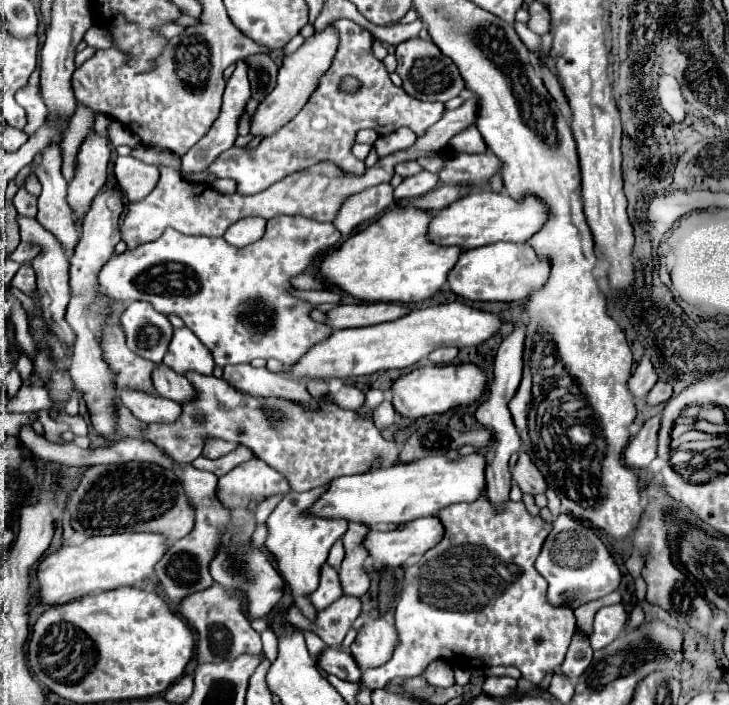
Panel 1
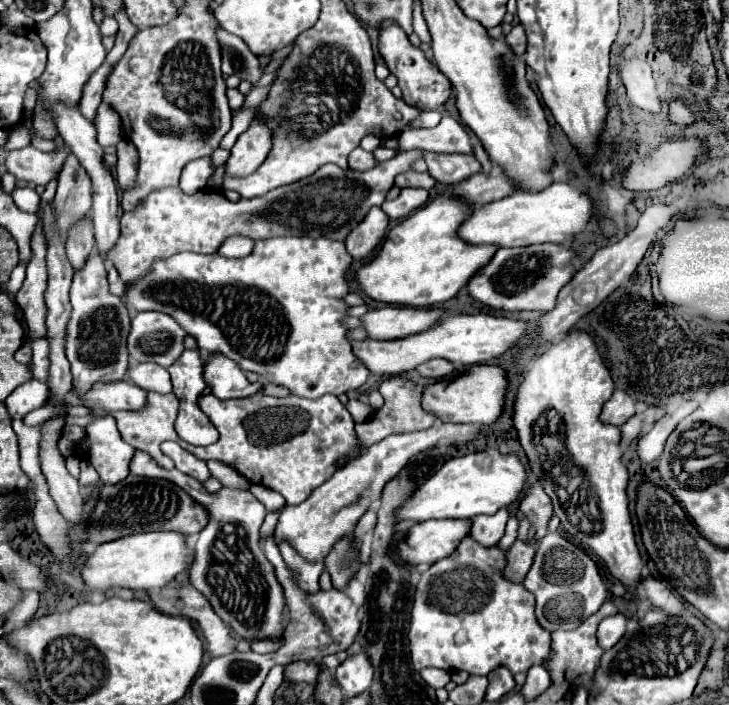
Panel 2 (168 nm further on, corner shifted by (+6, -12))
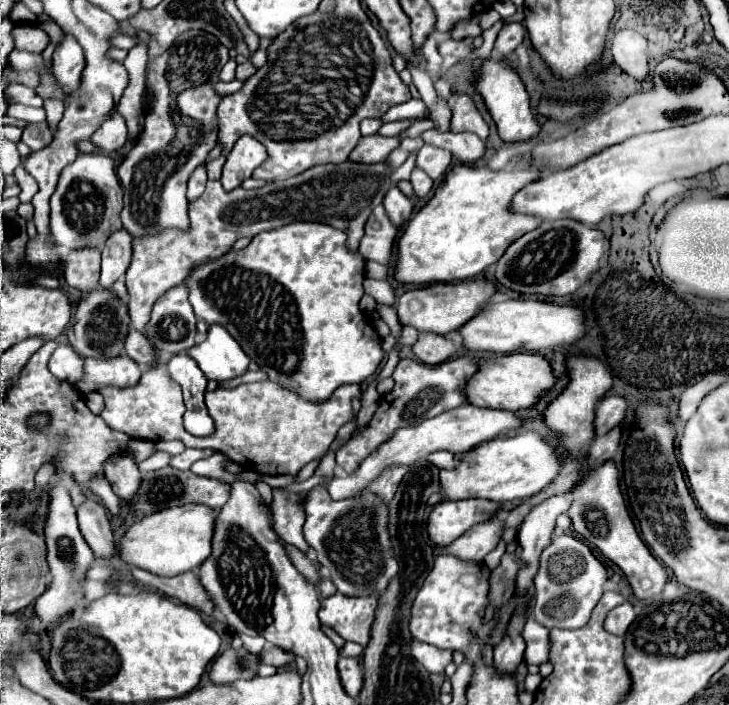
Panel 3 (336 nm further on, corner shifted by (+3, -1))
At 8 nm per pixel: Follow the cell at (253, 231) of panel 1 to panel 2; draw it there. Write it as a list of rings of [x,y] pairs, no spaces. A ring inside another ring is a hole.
[[[230,236],[230,240],[222,242],[222,248],[218,248],[218,254],[226,258],[244,258],[252,250],[254,250],[254,240],[246,236]]]

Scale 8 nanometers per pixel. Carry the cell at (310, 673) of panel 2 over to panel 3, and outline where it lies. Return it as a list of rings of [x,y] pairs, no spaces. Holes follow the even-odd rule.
[[[265,647],[261,653],[259,653],[259,657],[261,657],[261,663],[267,663],[267,665],[273,665],[273,667],[283,667],[283,665],[287,665],[287,663],[291,663],[295,657],[291,655],[291,653],[287,653],[287,651],[283,651],[283,649],[279,649],[279,647]]]

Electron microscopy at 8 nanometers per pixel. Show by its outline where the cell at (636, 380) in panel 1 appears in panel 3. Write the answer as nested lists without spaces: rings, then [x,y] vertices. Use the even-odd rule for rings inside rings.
[[[605,397],[595,411],[595,437],[601,437],[609,433],[613,427],[617,427],[627,411],[627,401],[623,397]]]

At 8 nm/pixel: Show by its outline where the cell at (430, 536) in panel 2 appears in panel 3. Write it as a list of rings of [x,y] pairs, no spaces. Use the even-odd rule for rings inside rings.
[[[469,499],[469,501],[441,501],[431,511],[429,537],[437,545],[451,545],[473,525],[487,521],[499,511],[499,503]]]

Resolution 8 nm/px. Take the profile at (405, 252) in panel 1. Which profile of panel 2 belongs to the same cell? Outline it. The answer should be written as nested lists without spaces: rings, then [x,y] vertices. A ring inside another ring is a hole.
[[[442,194],[394,224],[376,256],[356,270],[360,290],[376,302],[412,308],[432,308],[454,298],[498,250],[494,246],[470,246],[456,236],[468,212],[464,202]]]

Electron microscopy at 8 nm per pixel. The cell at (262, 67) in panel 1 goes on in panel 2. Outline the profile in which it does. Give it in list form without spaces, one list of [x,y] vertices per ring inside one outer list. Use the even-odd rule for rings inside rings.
[[[218,28],[218,42],[222,44],[222,70],[236,74],[240,80],[248,80],[250,86],[256,86],[262,78],[258,56],[254,56],[238,36],[228,34],[222,28]]]

